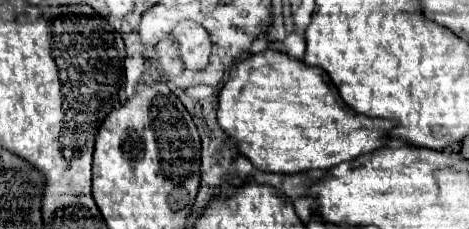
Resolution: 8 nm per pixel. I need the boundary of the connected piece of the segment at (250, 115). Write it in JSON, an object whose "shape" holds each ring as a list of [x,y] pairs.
{"shape":[[[277,50],[251,54],[231,66],[229,76],[219,92],[217,122],[223,132],[235,142],[239,154],[247,156],[247,160],[257,170],[275,174],[297,174],[313,168],[333,168],[335,164],[373,152],[383,146],[387,132],[393,126],[393,122],[389,120],[375,120],[353,112],[341,100],[331,80],[329,84],[325,82],[321,68],[305,66],[301,60],[289,58],[287,54],[281,54]]]}

